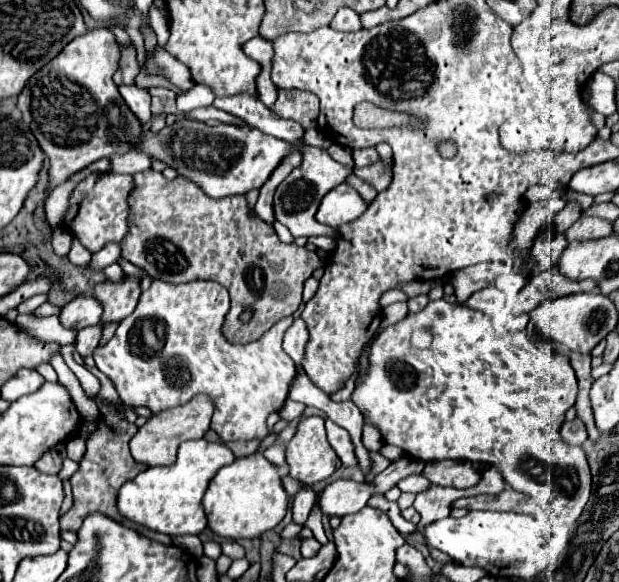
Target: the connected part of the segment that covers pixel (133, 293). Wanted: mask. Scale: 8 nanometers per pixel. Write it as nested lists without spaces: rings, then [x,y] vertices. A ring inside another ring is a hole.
[[[128,276],[124,282],[114,284],[106,280],[106,284],[96,284],[94,298],[102,304],[102,324],[110,322],[122,322],[126,316],[130,316],[138,304],[140,298],[140,278]]]

